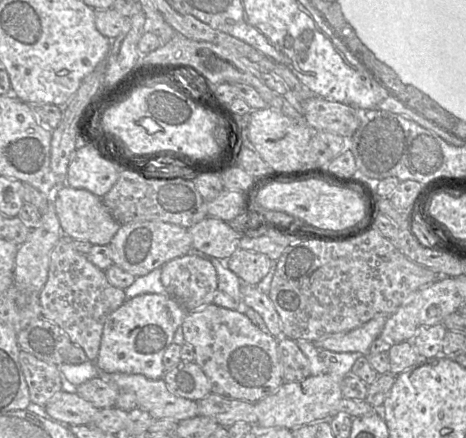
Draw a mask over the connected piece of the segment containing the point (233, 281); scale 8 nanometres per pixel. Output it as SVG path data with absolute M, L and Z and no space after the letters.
M194 250L188 254L208 259L215 267L218 275L218 286L213 303L245 314L246 306L242 299L242 281L226 266L226 260L219 260L201 251Z

